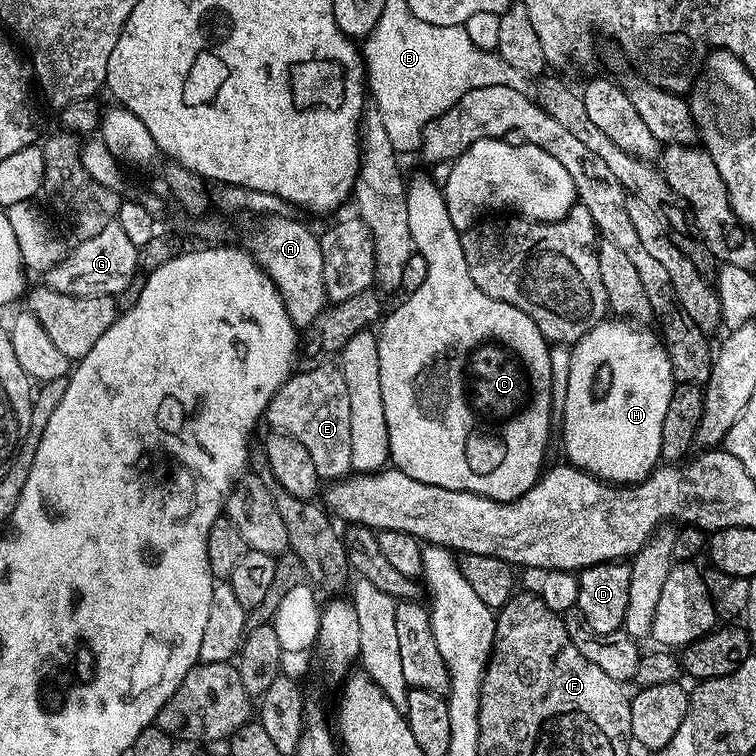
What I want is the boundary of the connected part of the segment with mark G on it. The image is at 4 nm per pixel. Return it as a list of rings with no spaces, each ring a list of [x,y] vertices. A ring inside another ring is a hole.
[[[113,222],[110,226],[105,226],[103,230],[98,230],[98,234],[94,234],[94,238],[80,240],[77,245],[76,249],[72,248],[63,260],[58,261],[53,268],[46,272],[47,287],[54,289],[55,292],[71,296],[115,297],[137,279],[140,267],[140,249],[134,246],[134,242],[130,242],[130,237],[122,231],[120,224]]]

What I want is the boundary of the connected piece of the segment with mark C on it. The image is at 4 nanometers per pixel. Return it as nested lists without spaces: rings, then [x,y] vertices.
[[[416,176],[407,181],[406,187],[408,189],[408,197],[406,198],[406,214],[410,214],[410,234],[412,235],[412,242],[415,251],[421,252],[426,258],[426,282],[422,286],[418,286],[418,290],[407,293],[406,298],[396,309],[393,310],[392,315],[385,315],[382,320],[382,327],[378,330],[378,366],[380,367],[380,377],[382,378],[382,402],[386,406],[386,430],[392,435],[390,438],[390,450],[388,455],[391,463],[395,467],[400,468],[406,474],[410,474],[410,478],[414,478],[418,482],[426,482],[427,484],[440,484],[446,490],[458,490],[459,492],[473,492],[479,496],[485,496],[491,500],[516,500],[520,496],[526,494],[526,490],[530,490],[536,485],[537,480],[542,475],[542,469],[545,467],[544,455],[548,452],[548,439],[554,433],[554,427],[551,424],[551,376],[550,376],[550,354],[549,341],[544,339],[544,335],[538,330],[538,326],[534,326],[534,322],[526,314],[522,314],[522,310],[518,310],[518,306],[510,306],[510,302],[502,302],[498,298],[490,298],[490,294],[482,294],[482,290],[478,290],[478,286],[474,286],[474,278],[470,278],[470,270],[466,270],[466,258],[462,254],[462,242],[460,241],[460,231],[454,226],[454,222],[450,222],[450,210],[446,210],[448,197],[428,176]]]

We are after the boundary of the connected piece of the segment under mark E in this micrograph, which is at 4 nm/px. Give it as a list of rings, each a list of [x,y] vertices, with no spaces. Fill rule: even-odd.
[[[339,367],[308,368],[305,372],[299,372],[289,376],[287,382],[272,395],[266,413],[266,424],[268,420],[272,430],[293,436],[298,442],[302,442],[314,461],[314,470],[320,475],[321,481],[335,482],[353,471],[350,458],[350,390],[346,390],[346,378]]]

